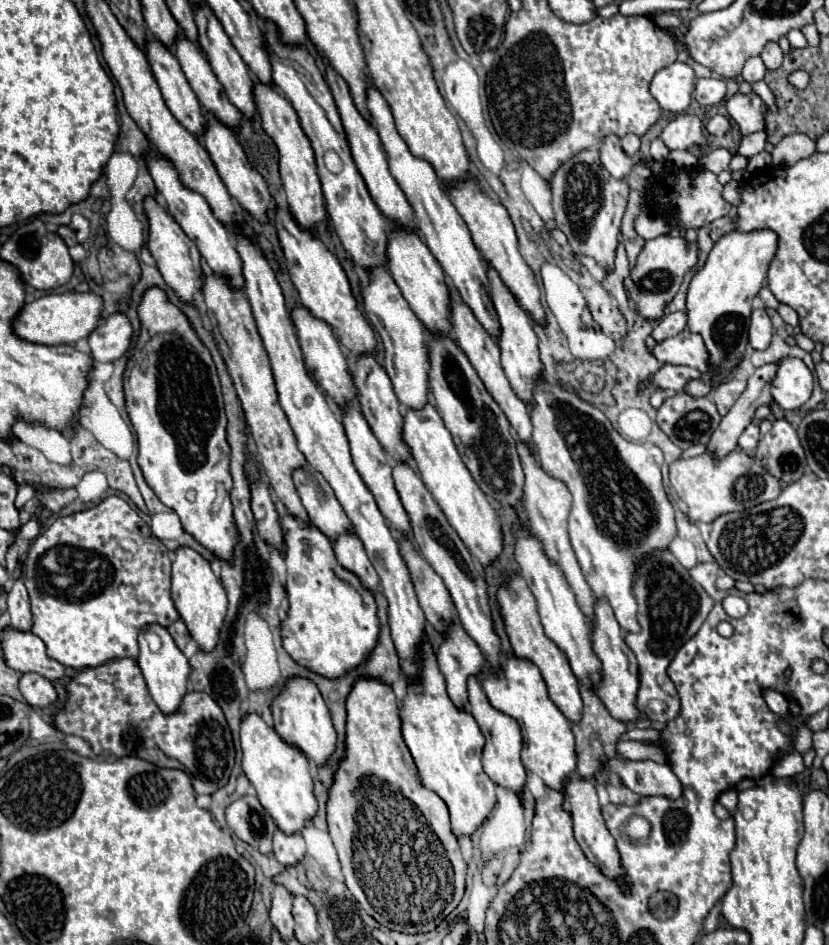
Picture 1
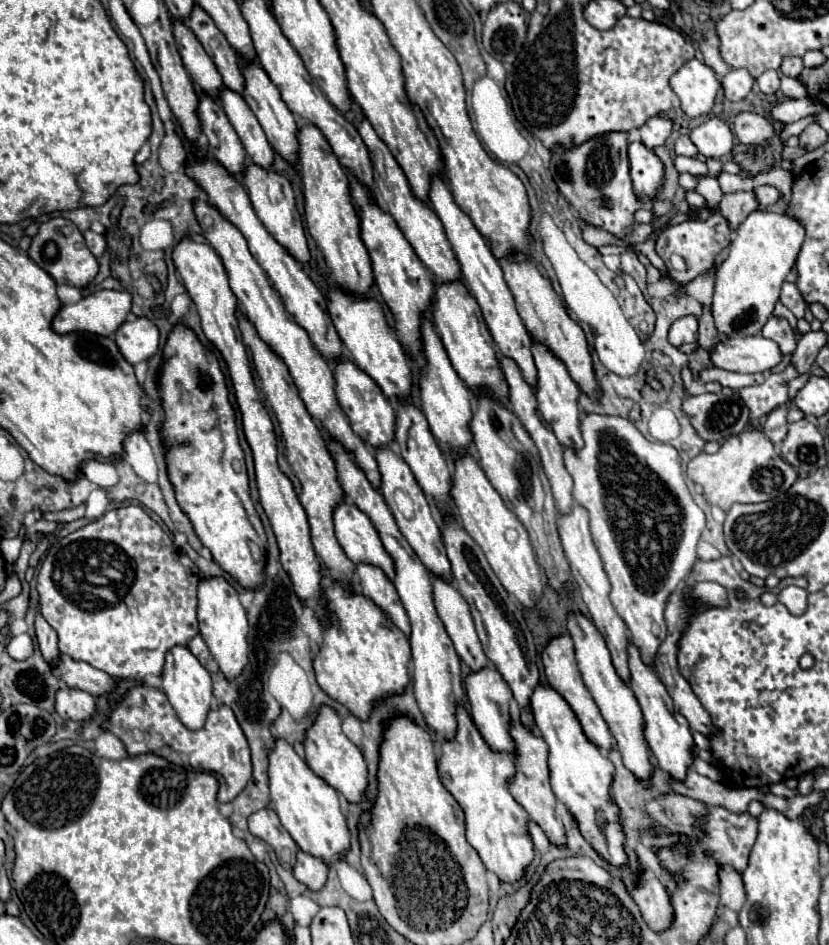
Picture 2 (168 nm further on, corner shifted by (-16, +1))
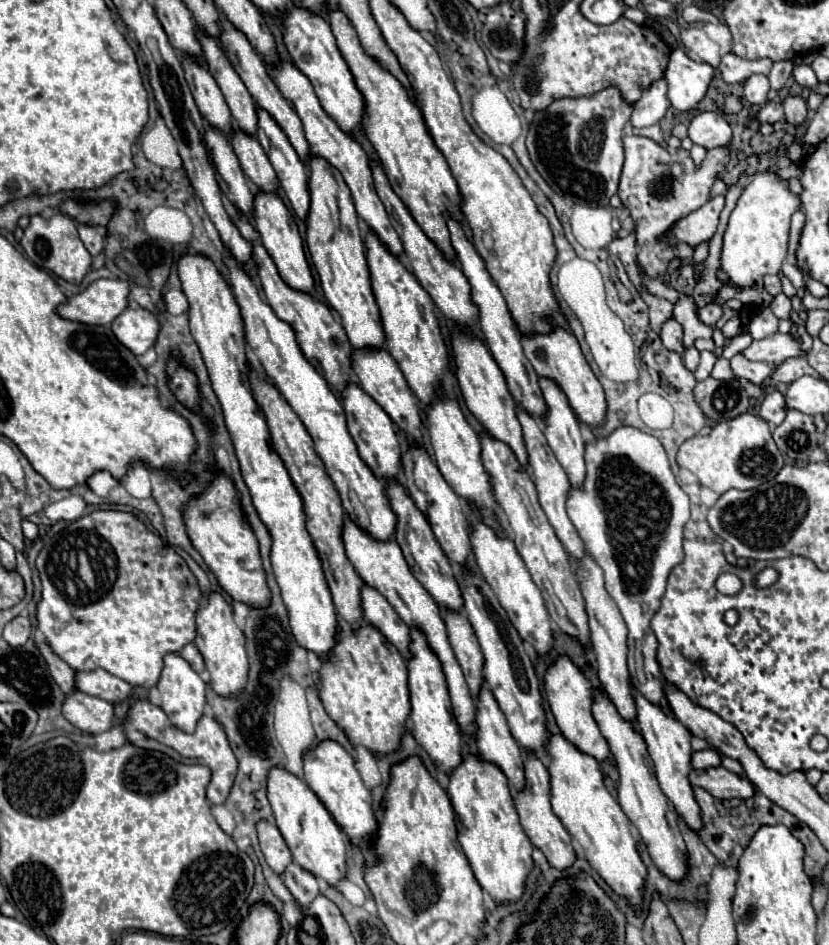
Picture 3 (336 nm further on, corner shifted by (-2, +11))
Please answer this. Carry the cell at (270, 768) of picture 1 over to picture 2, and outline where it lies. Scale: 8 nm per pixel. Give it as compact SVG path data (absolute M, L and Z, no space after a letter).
M278 739L270 751L268 775L274 811L298 847L304 853L322 859L326 865L334 863L336 859L344 859L344 855L350 851L350 831L340 811L338 793L324 779L314 775L306 761L296 755L292 745L282 739Z

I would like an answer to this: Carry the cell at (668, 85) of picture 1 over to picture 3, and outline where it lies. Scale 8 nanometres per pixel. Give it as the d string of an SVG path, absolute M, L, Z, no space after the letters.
M674 49L666 69L668 99L676 111L690 111L706 95L714 69L702 61L692 61L682 49Z

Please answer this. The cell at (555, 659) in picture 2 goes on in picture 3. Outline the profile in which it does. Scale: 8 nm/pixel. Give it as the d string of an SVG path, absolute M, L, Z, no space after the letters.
M560 655L556 657L556 661L552 665L548 665L546 675L544 675L544 689L546 689L546 697L550 703L550 709L554 713L554 719L562 731L562 735L576 745L582 753L588 753L592 757L596 757L600 763L606 759L606 755L610 753L606 739L600 735L600 729L592 717L590 705L592 705L592 685L590 681L584 677L584 673L572 663L570 657Z

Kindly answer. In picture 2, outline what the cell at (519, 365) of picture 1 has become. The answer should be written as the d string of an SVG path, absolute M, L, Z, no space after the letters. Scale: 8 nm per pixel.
M534 343L532 353L534 353L536 369L538 369L538 387L536 387L538 411L542 413L544 421L552 427L556 439L560 441L560 445L564 449L580 449L584 445L582 431L580 431L582 411L580 411L580 405L578 405L580 389L576 387L576 383L572 383L572 377L568 375L564 363L560 363L560 359L556 359L544 345Z

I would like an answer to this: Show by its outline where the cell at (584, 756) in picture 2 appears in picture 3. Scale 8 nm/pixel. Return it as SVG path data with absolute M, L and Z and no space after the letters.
M554 733L546 741L548 773L550 773L550 801L554 815L568 829L584 851L584 857L598 871L598 875L622 897L626 897L636 909L642 901L642 885L646 879L646 865L642 863L632 827L618 801L608 793L600 763L576 749L562 733Z

